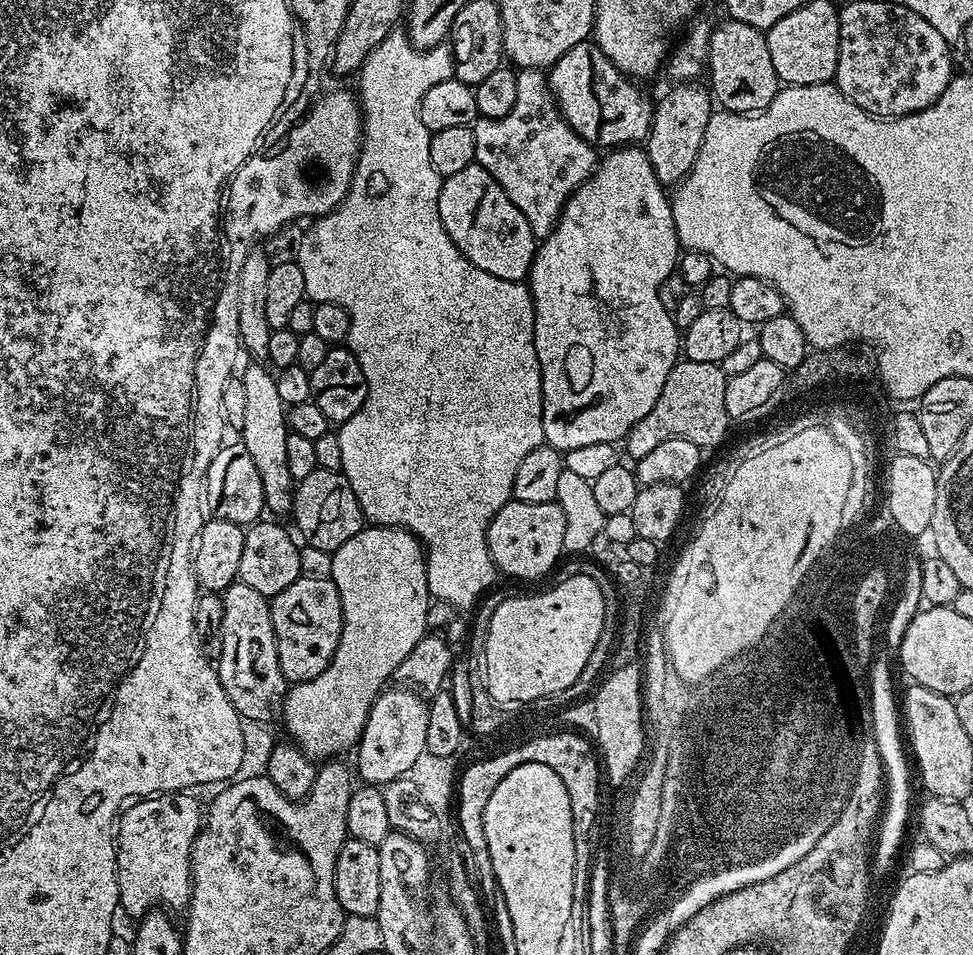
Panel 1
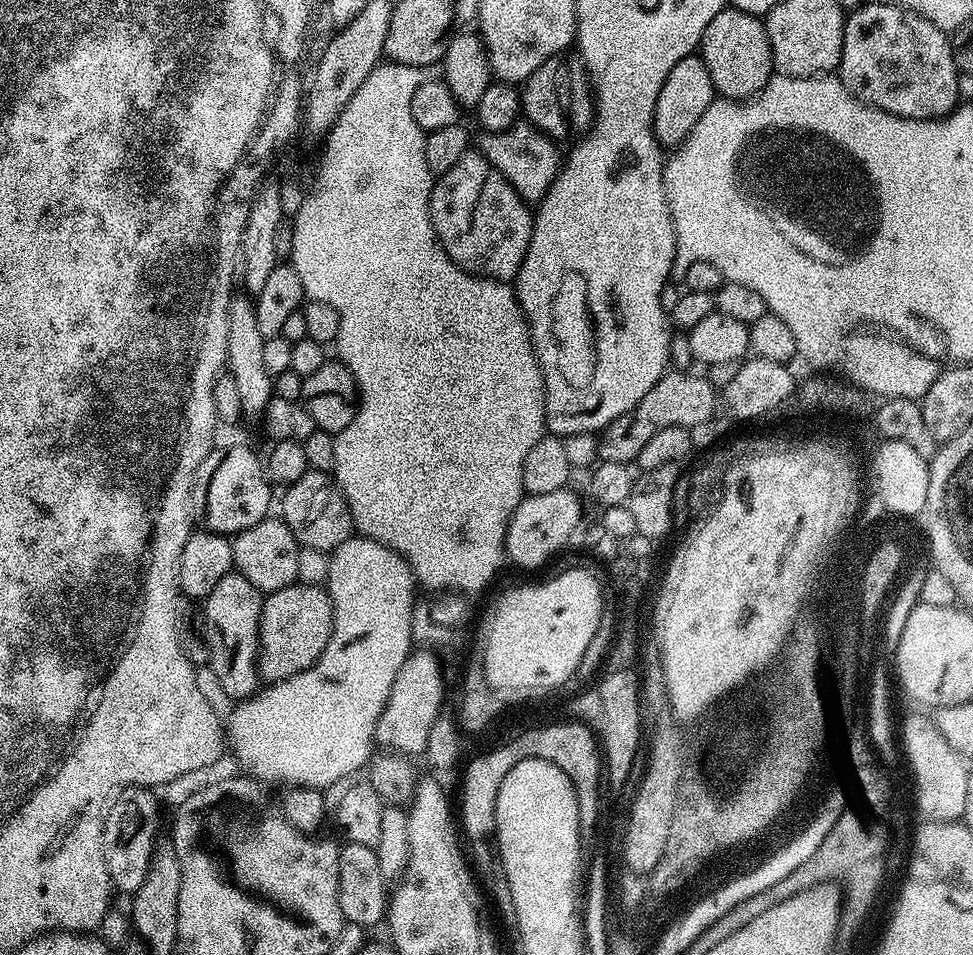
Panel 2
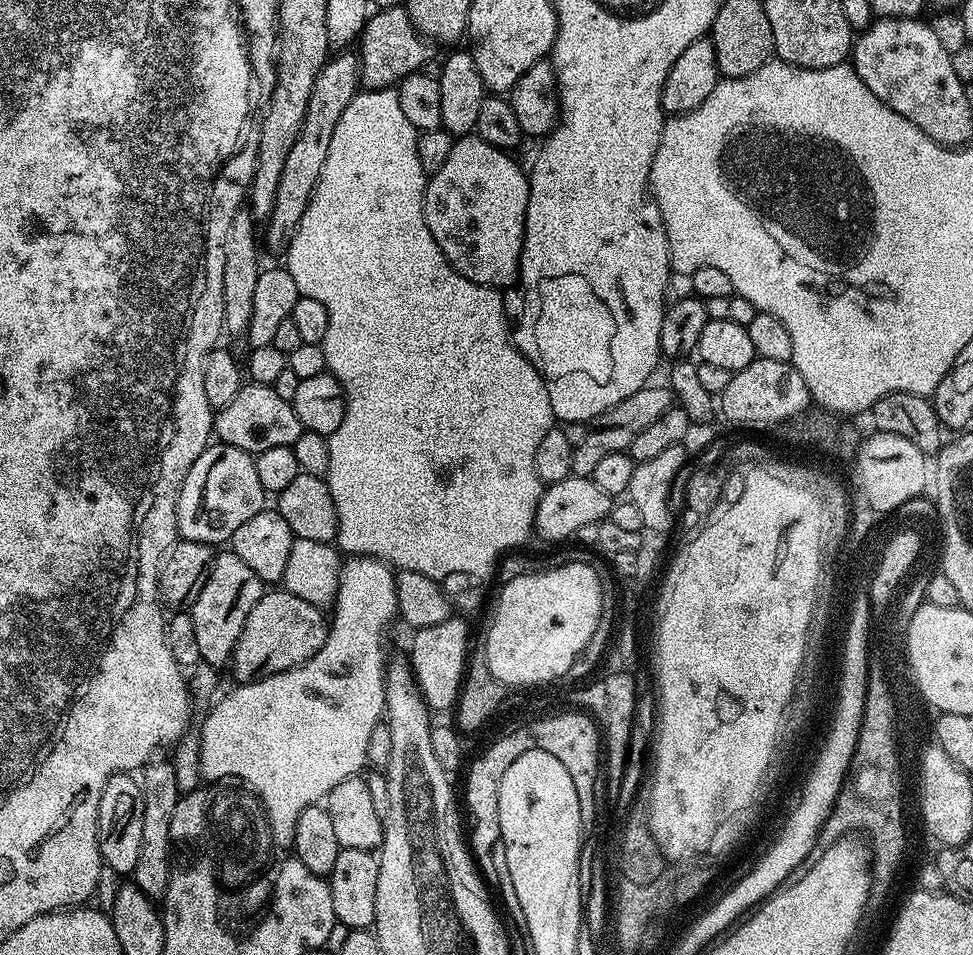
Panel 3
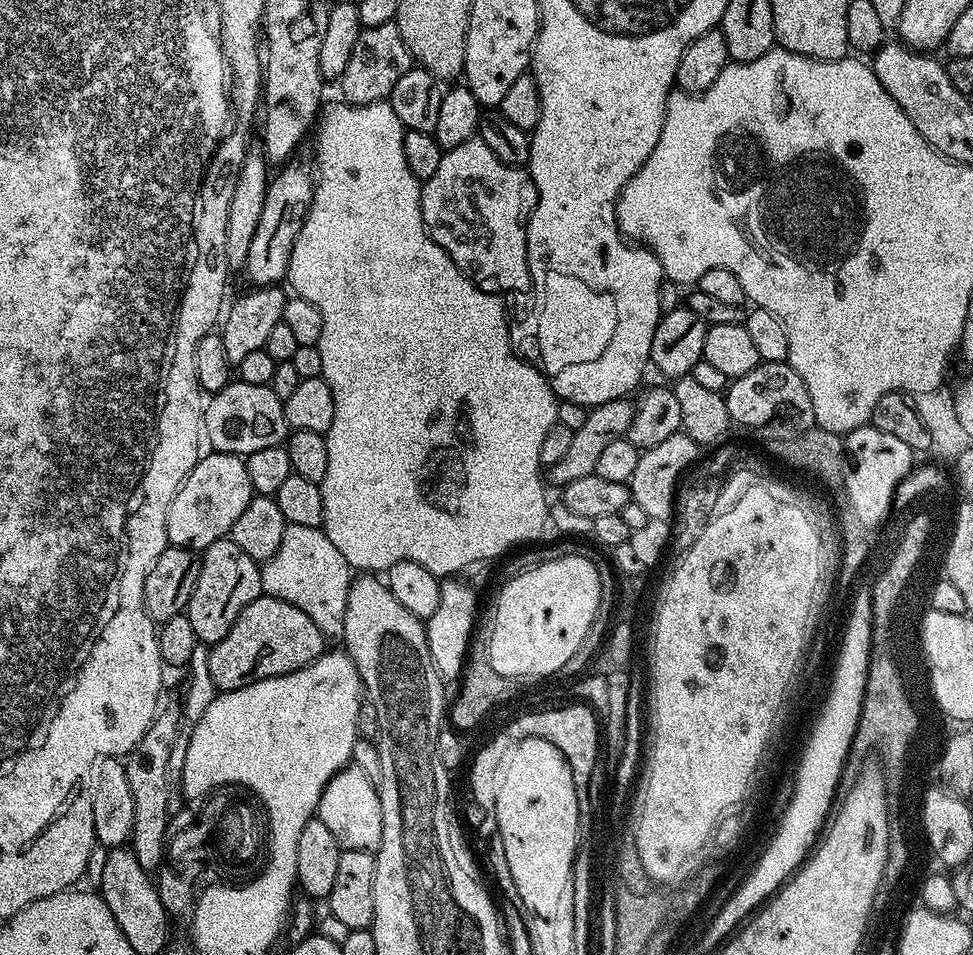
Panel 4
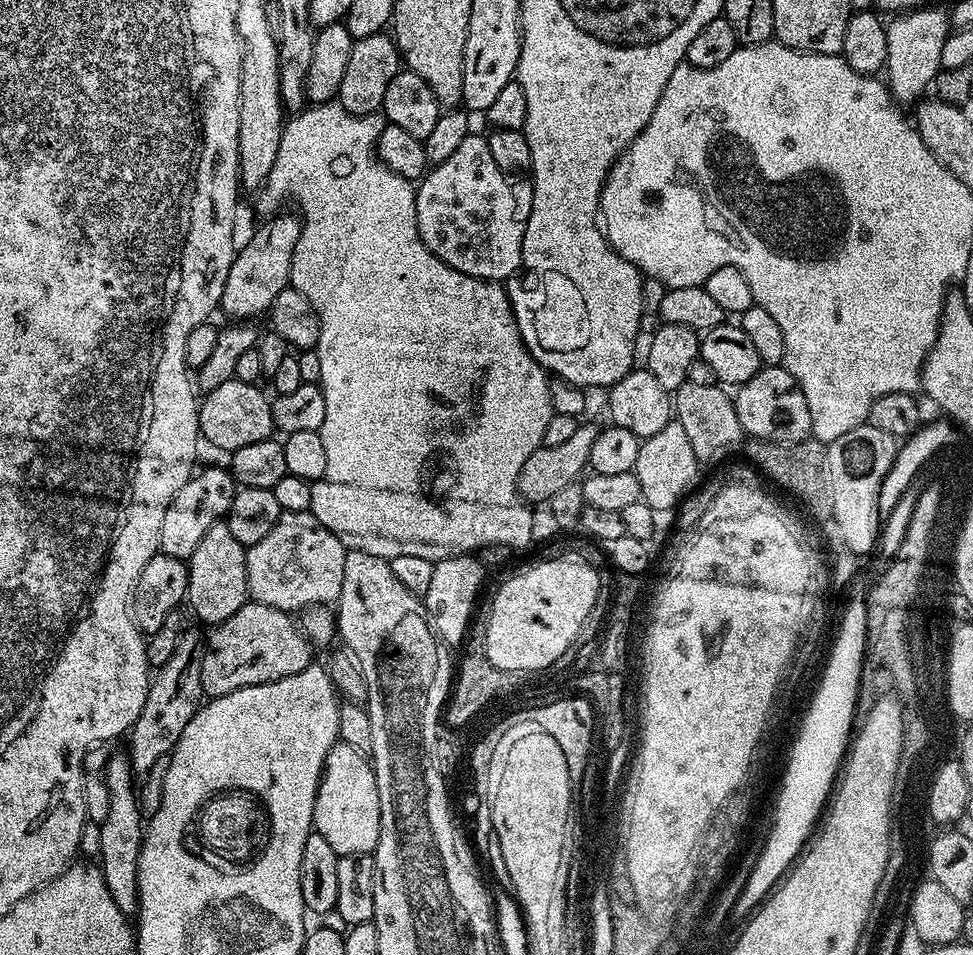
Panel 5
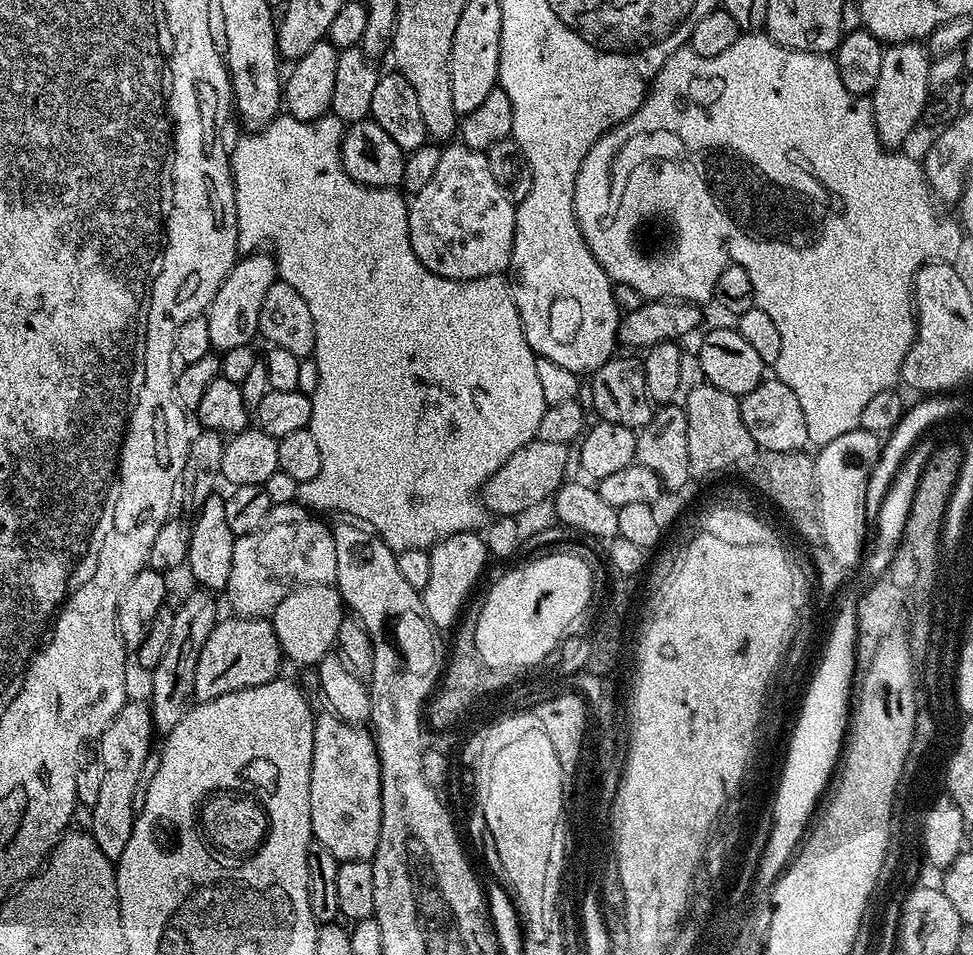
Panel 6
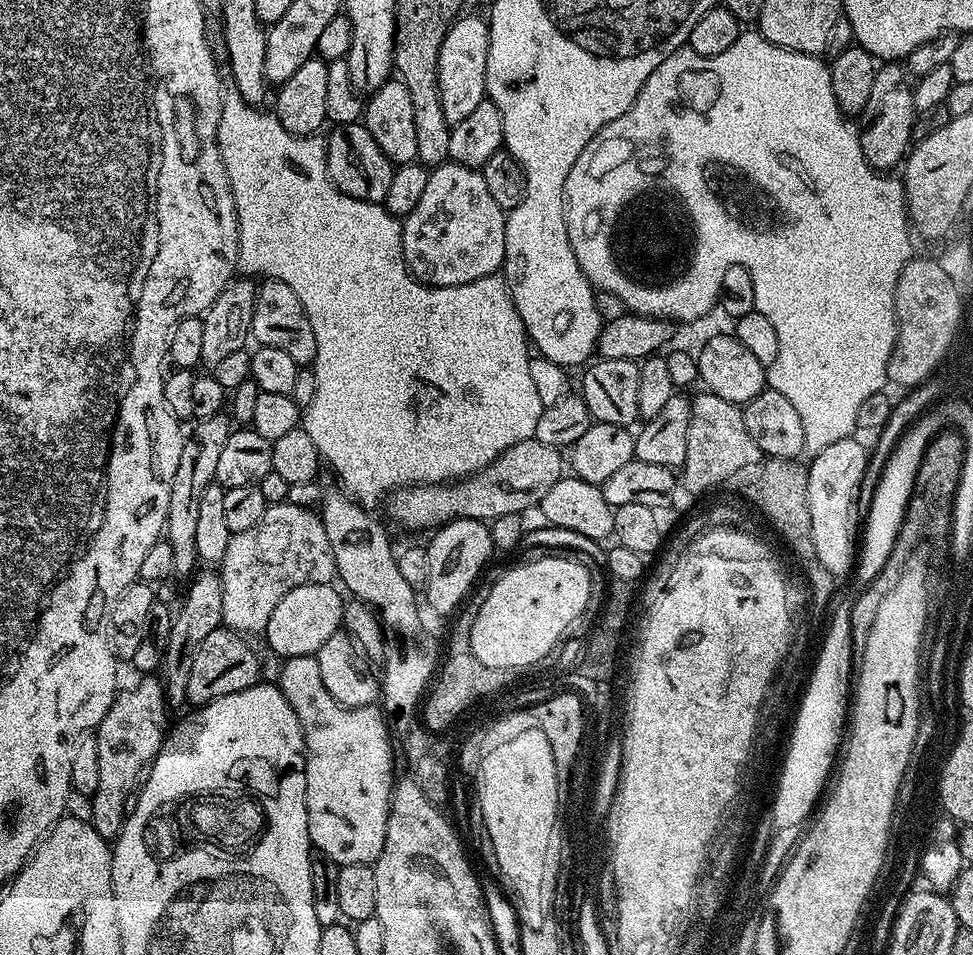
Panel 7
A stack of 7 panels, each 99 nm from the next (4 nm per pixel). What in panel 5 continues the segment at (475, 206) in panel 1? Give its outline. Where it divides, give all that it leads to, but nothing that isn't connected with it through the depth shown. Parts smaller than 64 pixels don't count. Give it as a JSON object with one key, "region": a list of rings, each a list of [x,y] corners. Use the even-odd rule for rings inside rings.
{"region":[[[469,134],[459,143],[450,158],[435,165],[419,181],[416,188],[416,200],[494,200],[494,212],[478,212],[478,226],[417,226],[418,234],[426,247],[442,262],[446,262],[446,266],[467,276],[483,277],[484,268],[514,268],[510,270],[516,270],[521,267],[524,258],[522,238],[526,234],[526,222],[530,218],[532,209],[532,185],[524,178],[511,180],[502,170],[498,170],[490,154],[487,139],[483,135]]]}

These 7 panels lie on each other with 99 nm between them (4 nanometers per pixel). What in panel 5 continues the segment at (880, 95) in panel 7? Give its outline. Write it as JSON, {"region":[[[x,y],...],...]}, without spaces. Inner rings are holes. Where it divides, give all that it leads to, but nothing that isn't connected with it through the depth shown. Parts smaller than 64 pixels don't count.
{"region":[[[925,5],[923,8],[911,9],[905,13],[897,15],[887,23],[887,62],[885,64],[886,73],[888,72],[887,87],[892,93],[893,99],[897,103],[903,102],[917,103],[926,93],[925,90],[933,85],[935,78],[941,71],[942,46],[946,42],[950,31],[950,16],[947,11]]]}

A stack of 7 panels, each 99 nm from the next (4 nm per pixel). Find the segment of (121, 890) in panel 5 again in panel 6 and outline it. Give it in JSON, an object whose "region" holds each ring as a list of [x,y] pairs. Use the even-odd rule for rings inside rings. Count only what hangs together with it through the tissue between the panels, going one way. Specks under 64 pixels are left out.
{"region":[[[129,702],[98,738],[100,748],[95,749],[95,754],[102,770],[102,783],[98,789],[98,802],[90,810],[90,835],[98,842],[98,850],[102,850],[102,854],[106,854],[106,858],[113,862],[118,861],[126,850],[126,844],[130,842],[130,834],[134,830],[138,793],[142,788],[140,775],[143,774],[144,763],[148,760],[148,746],[152,742],[153,732],[149,705]]]}

